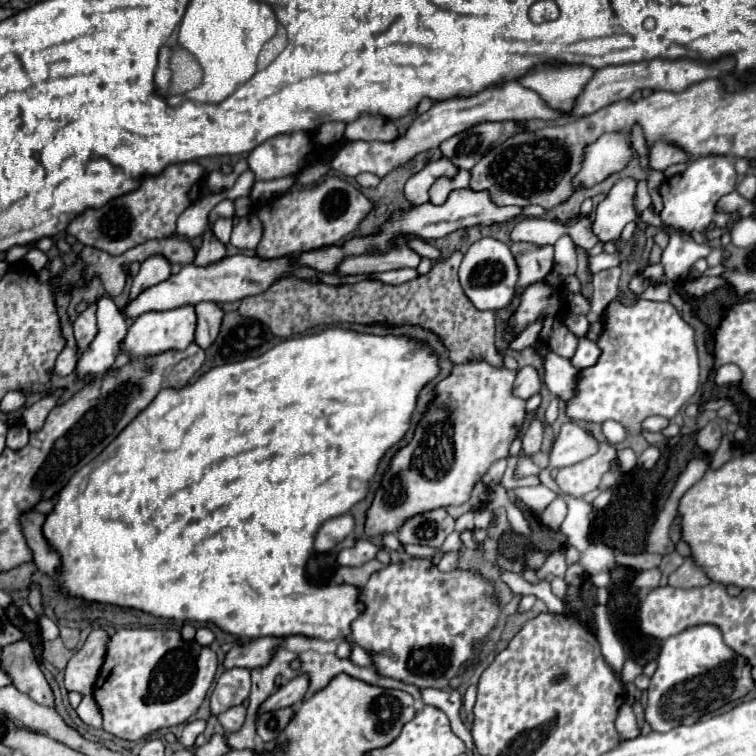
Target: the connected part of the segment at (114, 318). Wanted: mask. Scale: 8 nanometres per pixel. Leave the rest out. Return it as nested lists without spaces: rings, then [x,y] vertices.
[[[101,298],[97,302],[97,324],[99,324],[99,332],[95,340],[77,360],[75,370],[77,370],[77,378],[81,380],[87,376],[97,376],[107,372],[121,350],[121,340],[127,334],[127,324],[123,314],[109,298]]]

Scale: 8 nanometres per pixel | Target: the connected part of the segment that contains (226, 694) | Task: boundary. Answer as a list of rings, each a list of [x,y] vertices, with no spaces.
[[[231,668],[225,670],[211,694],[211,714],[219,716],[221,712],[243,704],[247,700],[251,688],[251,678],[247,668]]]

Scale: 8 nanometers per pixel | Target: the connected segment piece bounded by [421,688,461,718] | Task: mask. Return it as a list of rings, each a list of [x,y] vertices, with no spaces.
[[[427,688],[421,690],[423,694],[423,702],[441,708],[449,718],[453,718],[453,700],[457,704],[461,704],[461,694],[457,690],[435,690],[435,688]]]

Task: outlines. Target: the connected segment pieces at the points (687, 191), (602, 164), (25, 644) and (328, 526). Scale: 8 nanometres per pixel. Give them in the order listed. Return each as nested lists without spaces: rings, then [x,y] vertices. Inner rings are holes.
[[[703,156],[703,158],[693,158],[689,168],[683,174],[677,174],[673,178],[667,178],[661,184],[661,196],[665,202],[665,208],[661,212],[661,220],[667,226],[683,228],[687,232],[699,230],[705,232],[705,228],[715,222],[717,228],[723,228],[729,222],[729,214],[715,214],[715,202],[733,192],[737,182],[735,166],[733,160],[727,156]]]
[[[603,134],[595,144],[585,148],[585,162],[575,178],[577,188],[591,188],[609,174],[619,172],[631,160],[631,146],[623,134]]]
[[[19,640],[3,648],[3,668],[13,678],[13,684],[23,694],[31,696],[35,702],[43,706],[53,706],[55,696],[45,680],[29,640]]]
[[[343,514],[343,516],[327,520],[315,536],[315,550],[331,552],[337,542],[345,540],[353,532],[353,528],[355,528],[355,520],[351,514]]]

